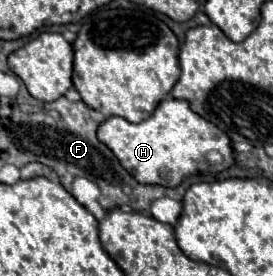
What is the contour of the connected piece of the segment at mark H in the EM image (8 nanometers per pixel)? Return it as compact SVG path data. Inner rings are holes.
M171 96L163 98L155 112L139 124L131 124L125 118L107 118L97 128L97 138L109 146L117 156L121 166L133 174L141 184L159 184L159 186L179 186L181 180L189 174L199 172L219 172L229 168L233 160L231 140L225 132L213 126L209 120L195 114L185 100L175 100ZM207 152L219 152L223 162L207 168Z

